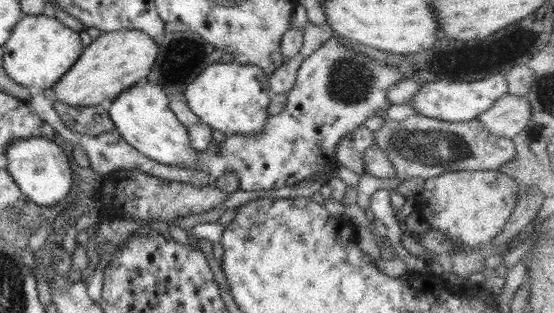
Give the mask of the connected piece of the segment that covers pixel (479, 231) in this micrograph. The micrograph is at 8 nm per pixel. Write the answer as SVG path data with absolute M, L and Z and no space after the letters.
M500 170L447 172L425 179L422 192L414 198L416 215L431 228L445 233L452 241L470 248L484 248L503 231L516 206L522 188Z

